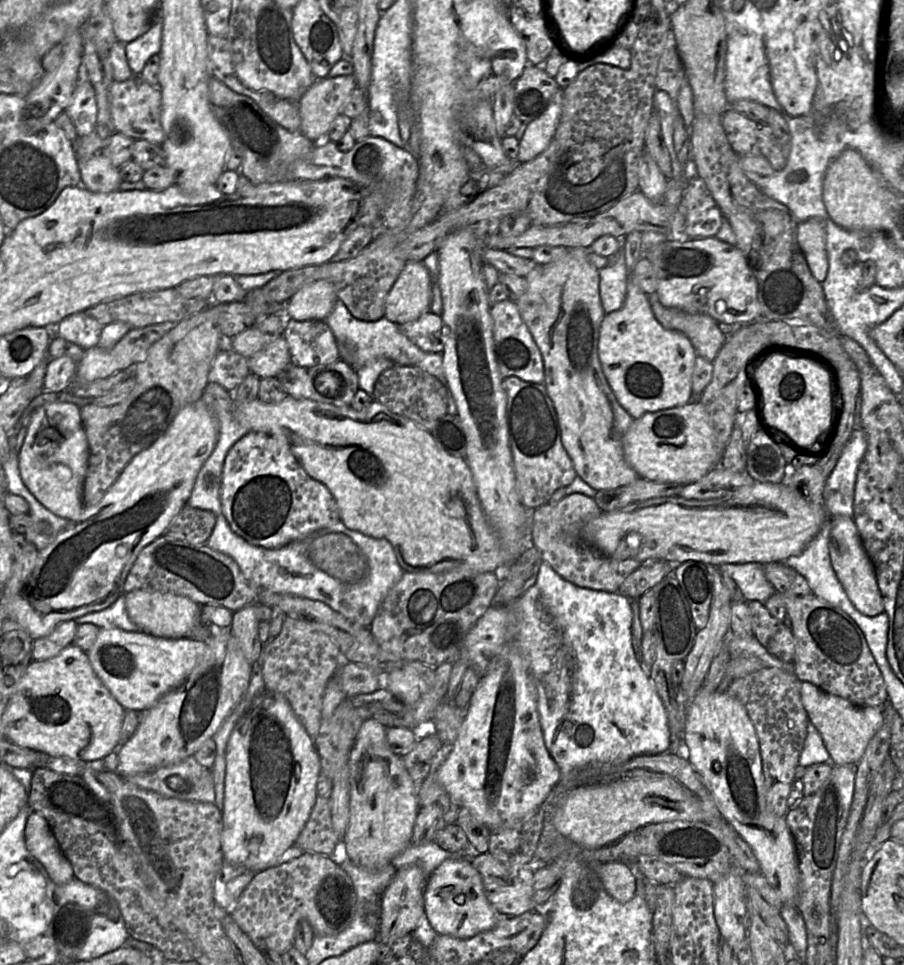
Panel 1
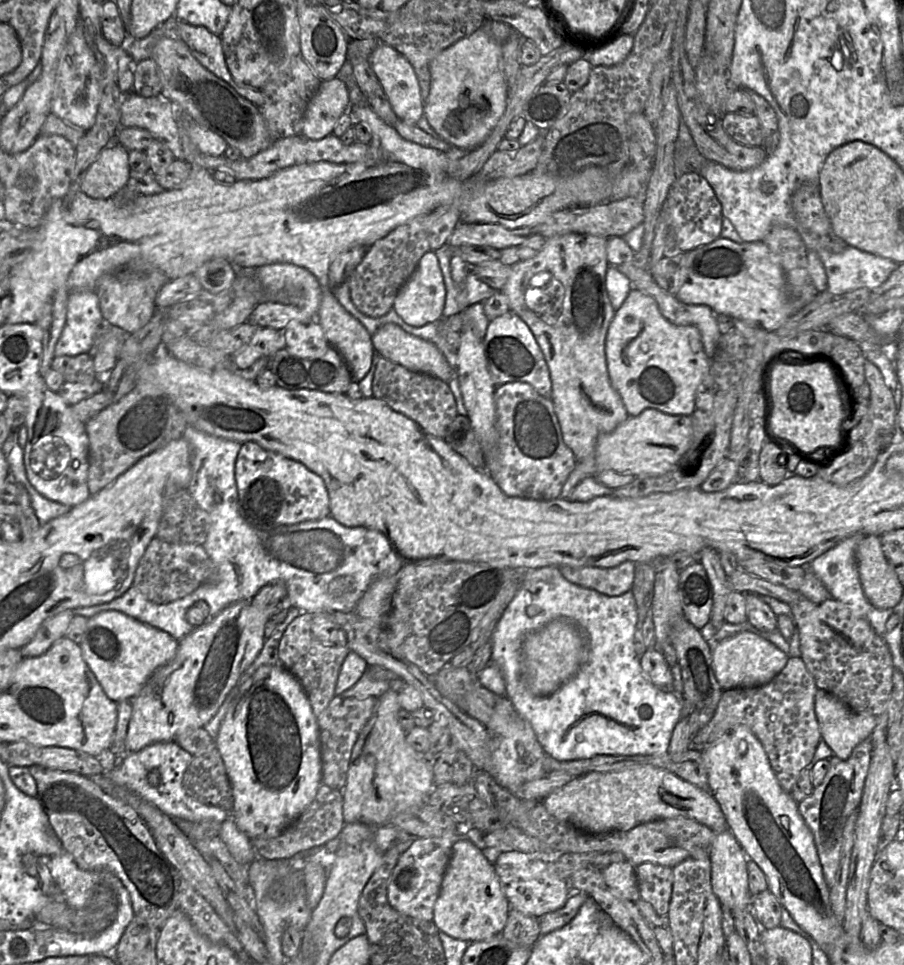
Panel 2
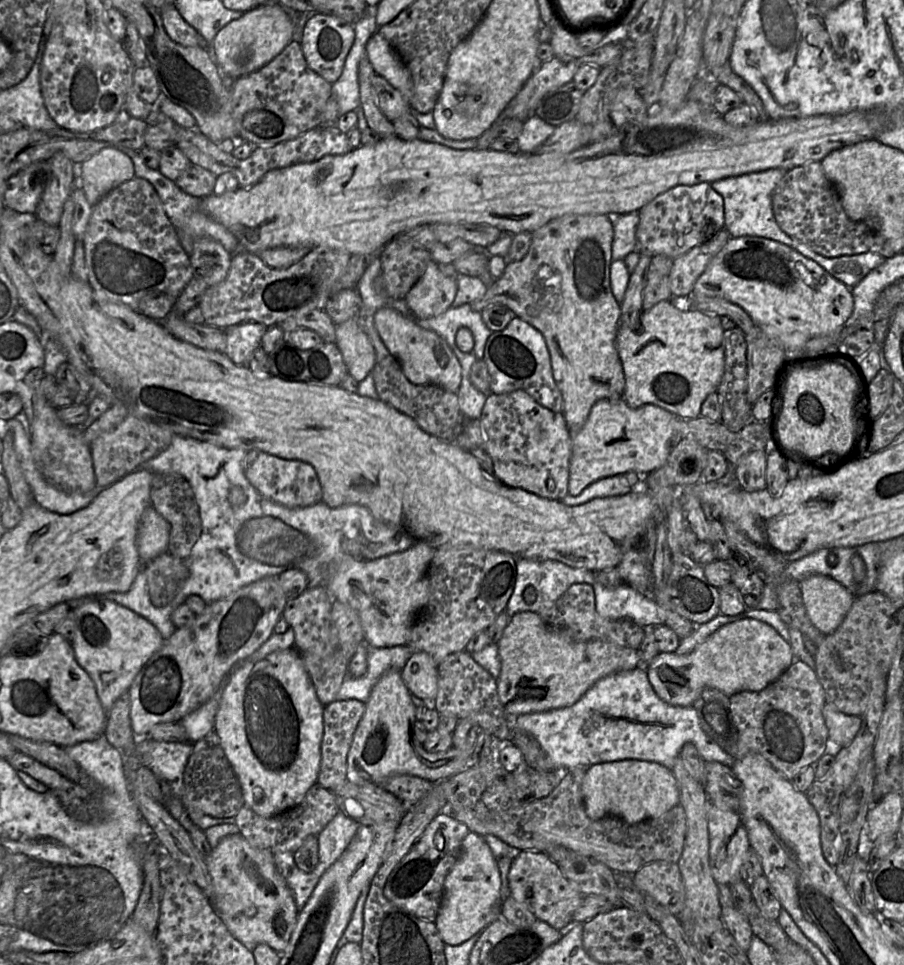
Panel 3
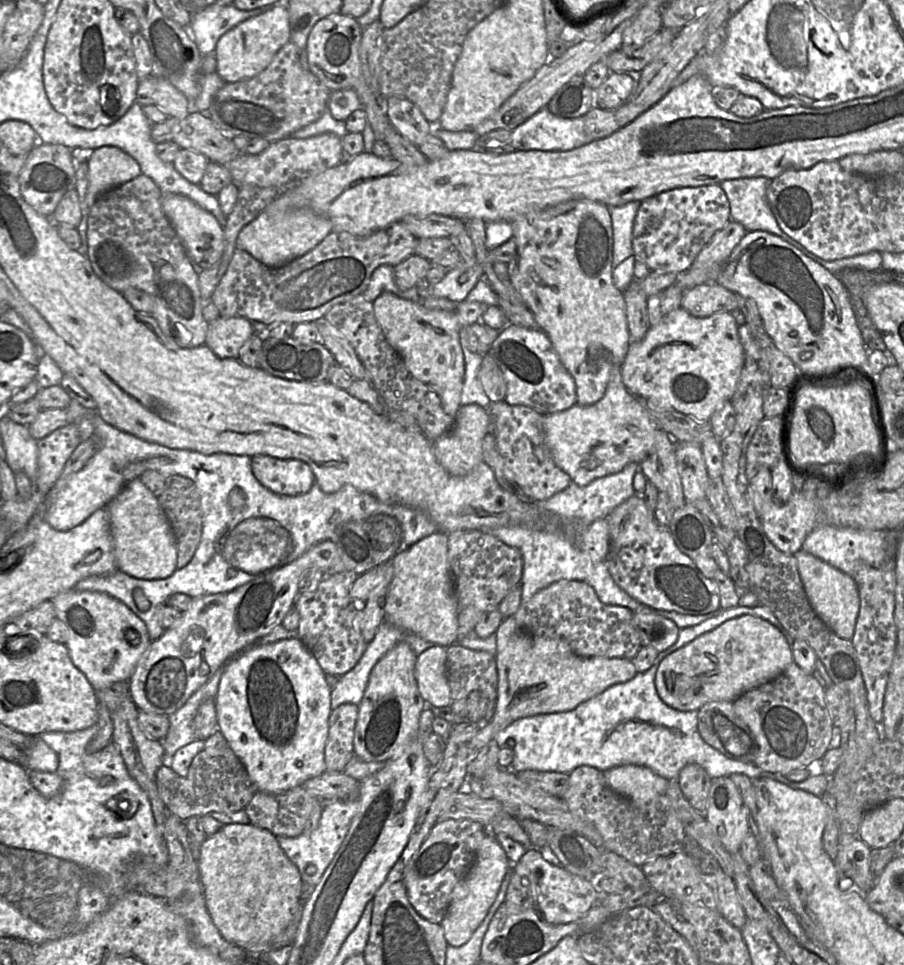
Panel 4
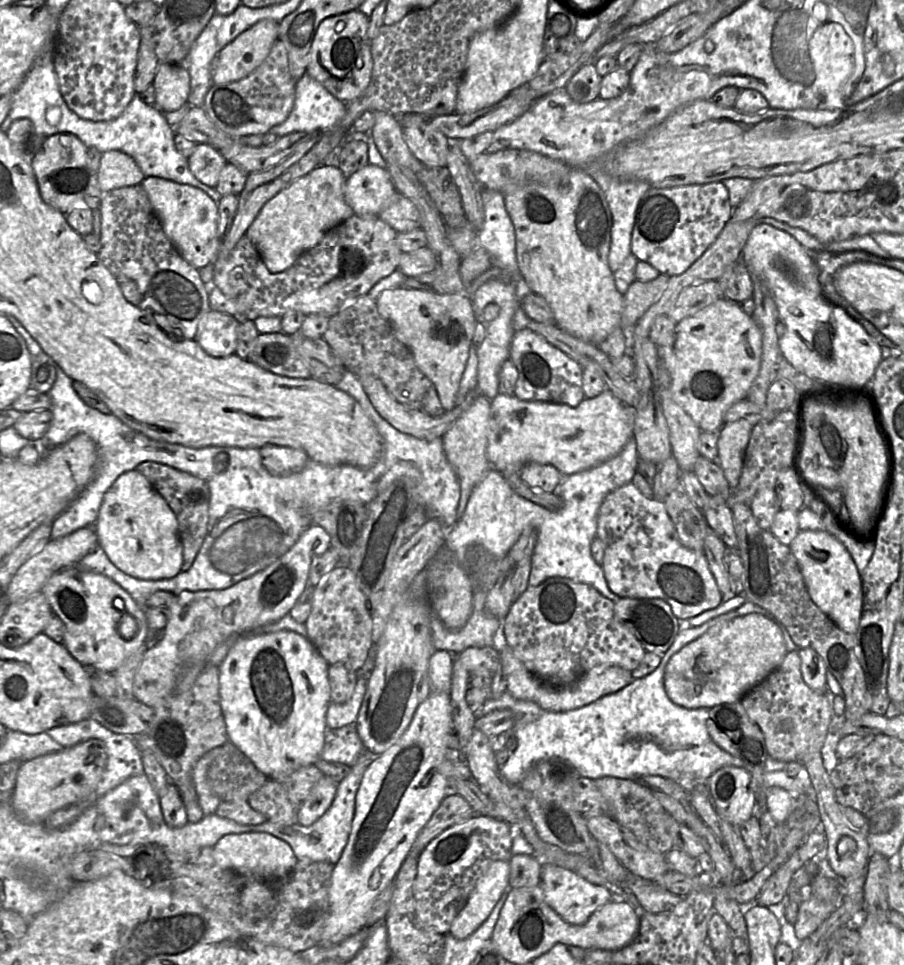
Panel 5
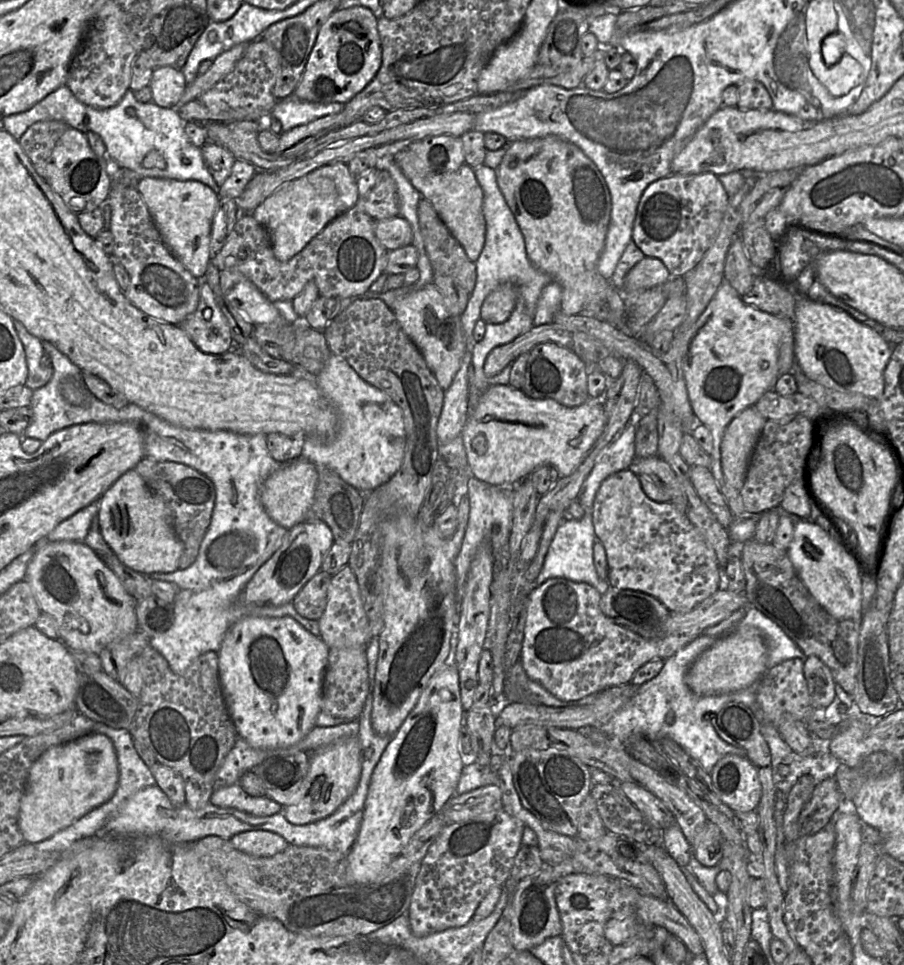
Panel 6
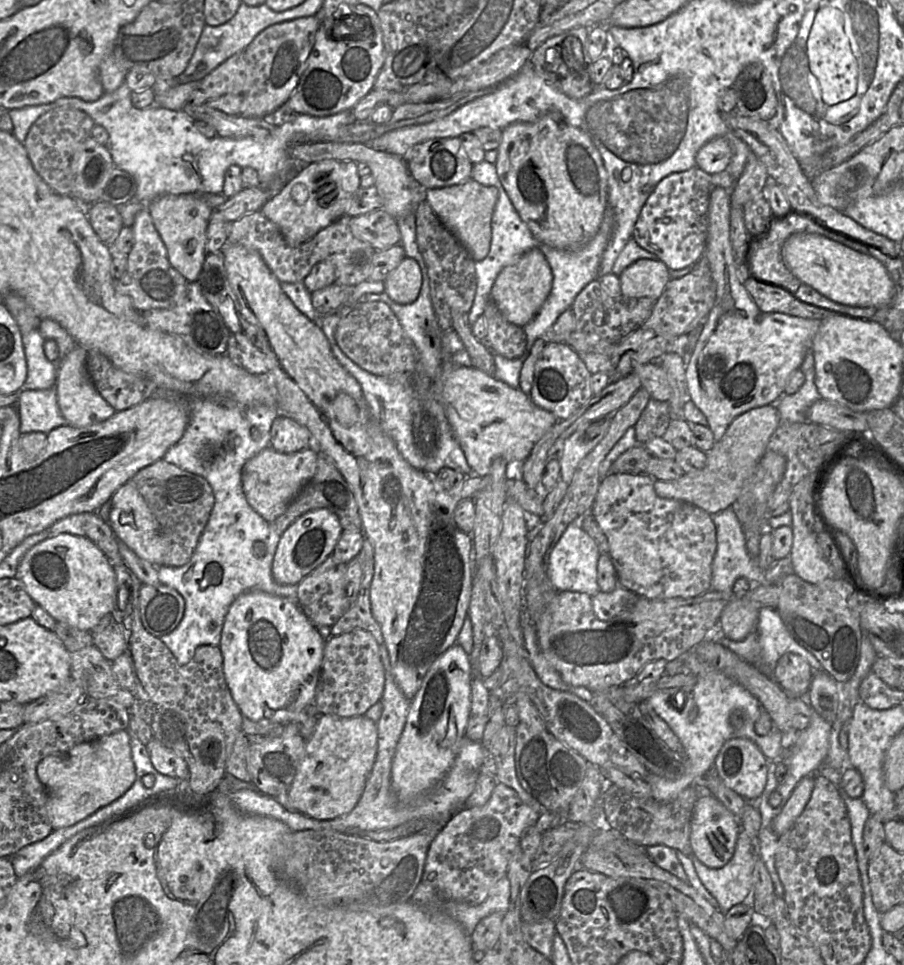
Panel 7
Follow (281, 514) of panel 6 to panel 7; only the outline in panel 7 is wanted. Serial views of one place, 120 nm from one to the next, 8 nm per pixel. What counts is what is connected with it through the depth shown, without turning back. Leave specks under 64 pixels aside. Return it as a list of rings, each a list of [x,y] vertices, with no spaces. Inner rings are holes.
[[[268,446],[250,458],[241,472],[242,488],[249,505],[269,523],[275,521],[315,474],[317,451],[311,446],[293,453],[282,453]]]

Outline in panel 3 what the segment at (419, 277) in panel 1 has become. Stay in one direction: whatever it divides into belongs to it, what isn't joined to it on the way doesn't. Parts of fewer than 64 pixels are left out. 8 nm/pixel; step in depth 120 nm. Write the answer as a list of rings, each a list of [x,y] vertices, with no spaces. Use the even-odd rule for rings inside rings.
[[[434,260],[409,290],[404,300],[415,317],[423,319],[437,316],[451,307],[457,293],[454,277],[445,276]]]

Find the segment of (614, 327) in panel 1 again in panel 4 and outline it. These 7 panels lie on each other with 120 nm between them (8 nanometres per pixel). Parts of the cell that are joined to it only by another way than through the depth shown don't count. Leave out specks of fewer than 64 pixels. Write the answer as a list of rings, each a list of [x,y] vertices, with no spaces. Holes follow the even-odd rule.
[[[682,307],[669,312],[657,325],[650,326],[645,337],[632,341],[621,367],[627,390],[655,408],[673,408],[696,421],[709,421],[716,408],[730,400],[744,365],[744,351],[738,335],[738,324],[730,312],[695,317]]]

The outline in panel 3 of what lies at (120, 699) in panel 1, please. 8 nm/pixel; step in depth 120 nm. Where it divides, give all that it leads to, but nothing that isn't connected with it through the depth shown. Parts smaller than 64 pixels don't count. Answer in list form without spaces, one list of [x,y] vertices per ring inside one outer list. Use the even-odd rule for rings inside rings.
[[[103,597],[71,610],[76,622],[71,642],[76,661],[93,680],[100,703],[109,713],[115,701],[129,690],[146,662],[162,647],[164,639],[151,622]]]

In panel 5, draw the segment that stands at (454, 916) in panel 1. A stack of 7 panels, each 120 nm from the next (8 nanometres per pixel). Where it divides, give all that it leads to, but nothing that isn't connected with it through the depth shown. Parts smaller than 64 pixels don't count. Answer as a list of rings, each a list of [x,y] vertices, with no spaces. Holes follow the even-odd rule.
[[[496,861],[487,872],[476,882],[466,904],[453,920],[449,934],[456,939],[465,939],[471,935],[490,915],[502,892],[509,886],[509,862]]]

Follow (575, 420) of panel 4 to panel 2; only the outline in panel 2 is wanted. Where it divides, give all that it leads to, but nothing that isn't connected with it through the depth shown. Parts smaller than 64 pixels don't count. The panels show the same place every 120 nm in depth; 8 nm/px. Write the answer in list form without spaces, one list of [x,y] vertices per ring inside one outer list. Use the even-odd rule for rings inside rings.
[[[646,408],[637,416],[630,416],[613,431],[602,434],[595,449],[584,459],[577,460],[575,468],[564,483],[560,498],[567,499],[573,488],[588,477],[595,477],[604,470],[628,473],[634,477],[658,476],[669,472],[678,463],[690,446],[692,436],[692,420],[689,415],[671,415],[654,408]]]

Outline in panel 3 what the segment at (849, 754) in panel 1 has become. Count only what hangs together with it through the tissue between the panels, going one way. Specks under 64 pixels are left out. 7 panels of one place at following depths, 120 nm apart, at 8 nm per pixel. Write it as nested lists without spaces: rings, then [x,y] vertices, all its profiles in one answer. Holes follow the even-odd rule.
[[[827,702],[823,707],[823,717],[828,729],[828,739],[841,748],[855,738],[862,725],[861,716],[846,715]]]

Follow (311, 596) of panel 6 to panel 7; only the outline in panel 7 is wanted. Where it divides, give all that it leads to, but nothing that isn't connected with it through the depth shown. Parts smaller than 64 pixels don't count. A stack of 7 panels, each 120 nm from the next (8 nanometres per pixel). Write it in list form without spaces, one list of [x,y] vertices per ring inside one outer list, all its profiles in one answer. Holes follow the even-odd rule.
[[[330,555],[298,584],[299,607],[314,626],[333,627],[351,606],[345,592],[346,569],[346,563]]]

